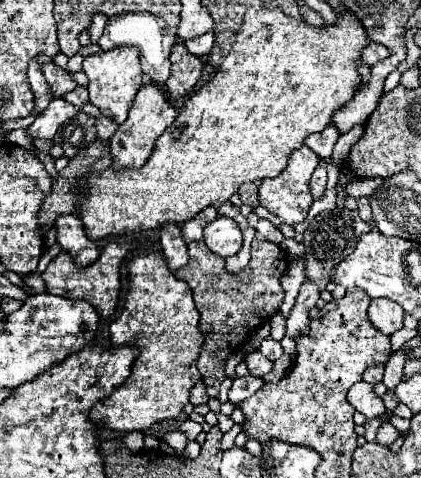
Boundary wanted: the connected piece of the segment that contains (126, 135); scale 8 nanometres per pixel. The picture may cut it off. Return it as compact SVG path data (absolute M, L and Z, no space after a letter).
M155 84L141 86L133 106L129 110L127 120L117 128L117 132L109 140L109 154L111 154L111 168L113 170L125 170L125 168L141 168L147 158L151 156L151 150L155 146L155 140L161 136L161 132L171 126L171 122L177 118L177 110L171 106L171 102L165 98L163 90Z

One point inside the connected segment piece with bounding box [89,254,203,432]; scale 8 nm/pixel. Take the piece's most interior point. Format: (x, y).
(159, 319)

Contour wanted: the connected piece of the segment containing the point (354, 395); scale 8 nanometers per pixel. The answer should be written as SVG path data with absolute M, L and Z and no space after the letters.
M367 382L353 384L347 392L347 402L365 418L379 418L385 412L383 400L375 394L373 384L367 384Z

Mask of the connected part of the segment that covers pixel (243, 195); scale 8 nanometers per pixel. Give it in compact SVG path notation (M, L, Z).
M243 184L239 188L239 198L243 200L243 204L259 206L259 200L257 200L257 184Z

